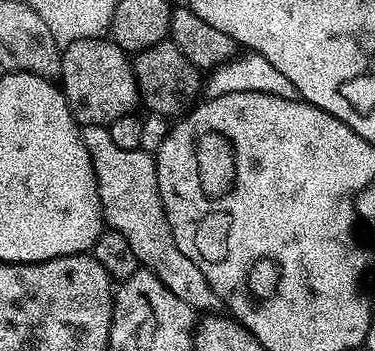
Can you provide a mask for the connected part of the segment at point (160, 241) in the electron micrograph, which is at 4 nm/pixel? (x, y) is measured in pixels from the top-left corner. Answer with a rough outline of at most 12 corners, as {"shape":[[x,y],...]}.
{"shape":[[87,124],[103,221],[199,313],[217,294],[176,246],[154,156]]}

